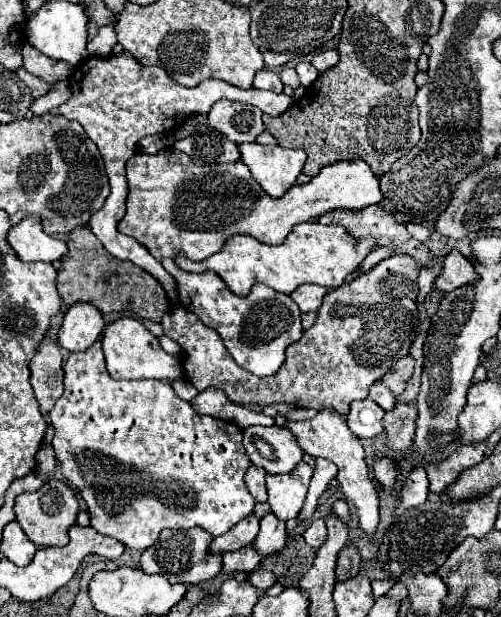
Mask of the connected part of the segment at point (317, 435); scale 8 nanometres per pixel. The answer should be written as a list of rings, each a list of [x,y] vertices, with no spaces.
[[[320,411],[312,421],[288,421],[286,429],[292,431],[292,435],[296,437],[296,441],[300,443],[300,449],[304,453],[308,453],[314,459],[324,457],[338,467],[338,483],[340,483],[340,489],[346,495],[346,499],[356,507],[358,529],[366,537],[372,539],[378,529],[378,521],[380,521],[380,513],[378,513],[380,497],[378,497],[378,491],[372,483],[370,467],[366,465],[366,457],[364,457],[364,449],[360,445],[360,439],[348,429],[346,419],[338,413]]]

